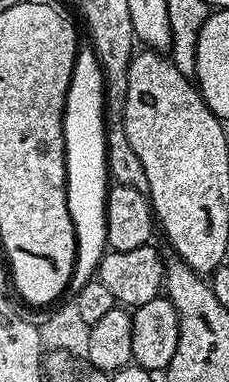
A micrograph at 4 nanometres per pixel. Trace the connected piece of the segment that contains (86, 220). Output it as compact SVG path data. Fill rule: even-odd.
M89 44L78 46L74 60L74 70L70 80L70 90L66 96L66 118L62 121L66 136L66 198L68 211L74 224L74 270L68 286L71 294L80 291L84 283L95 280L98 265L107 252L106 244L106 194L108 192L108 174L106 172L106 122L102 119L102 68L98 56Z

